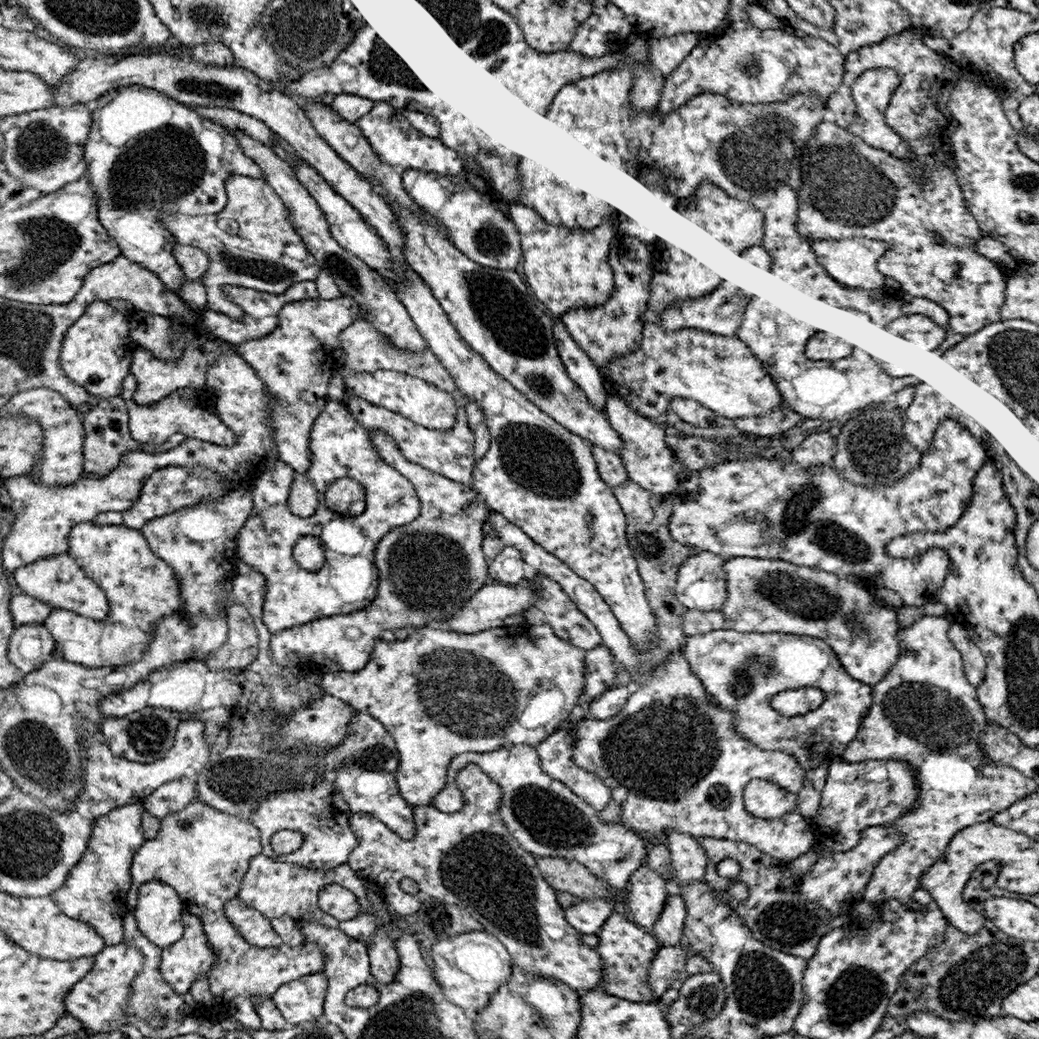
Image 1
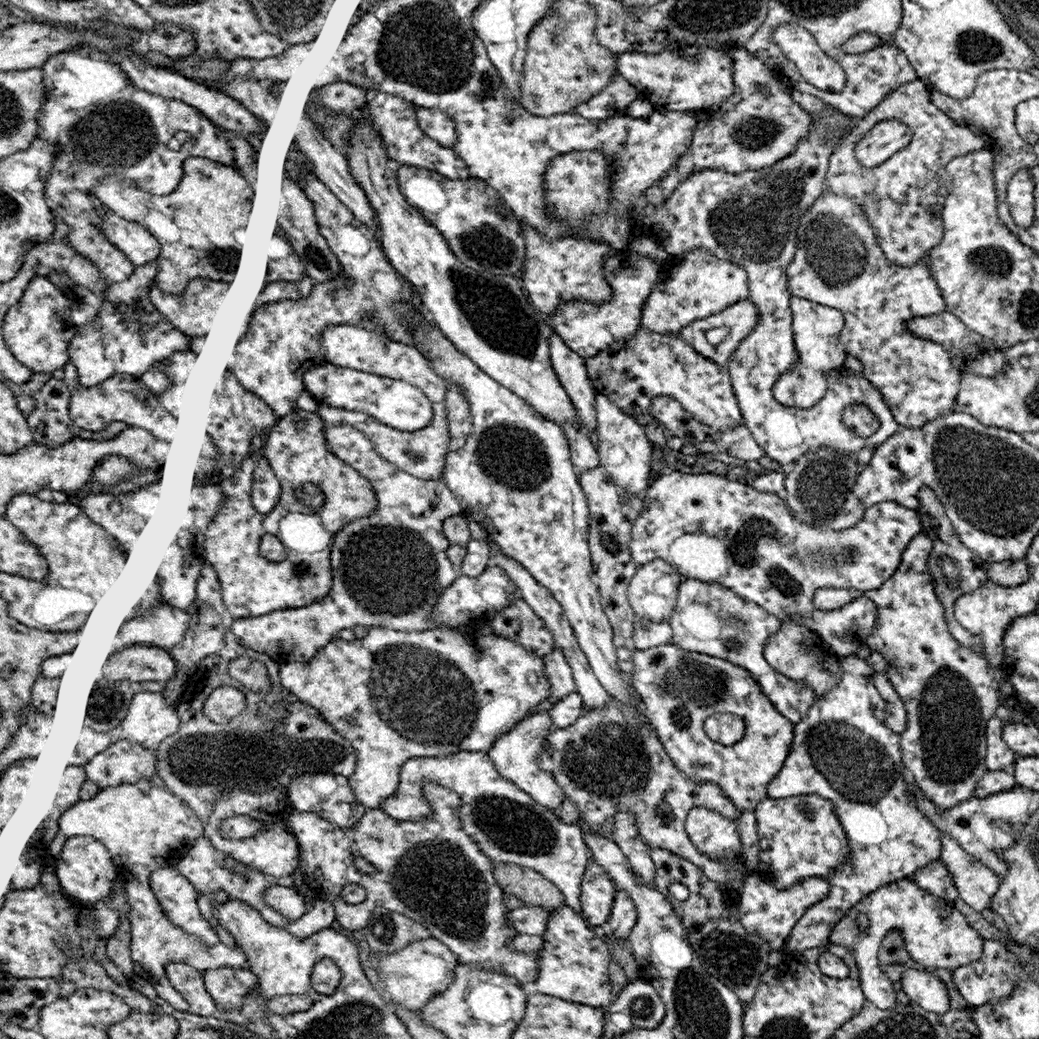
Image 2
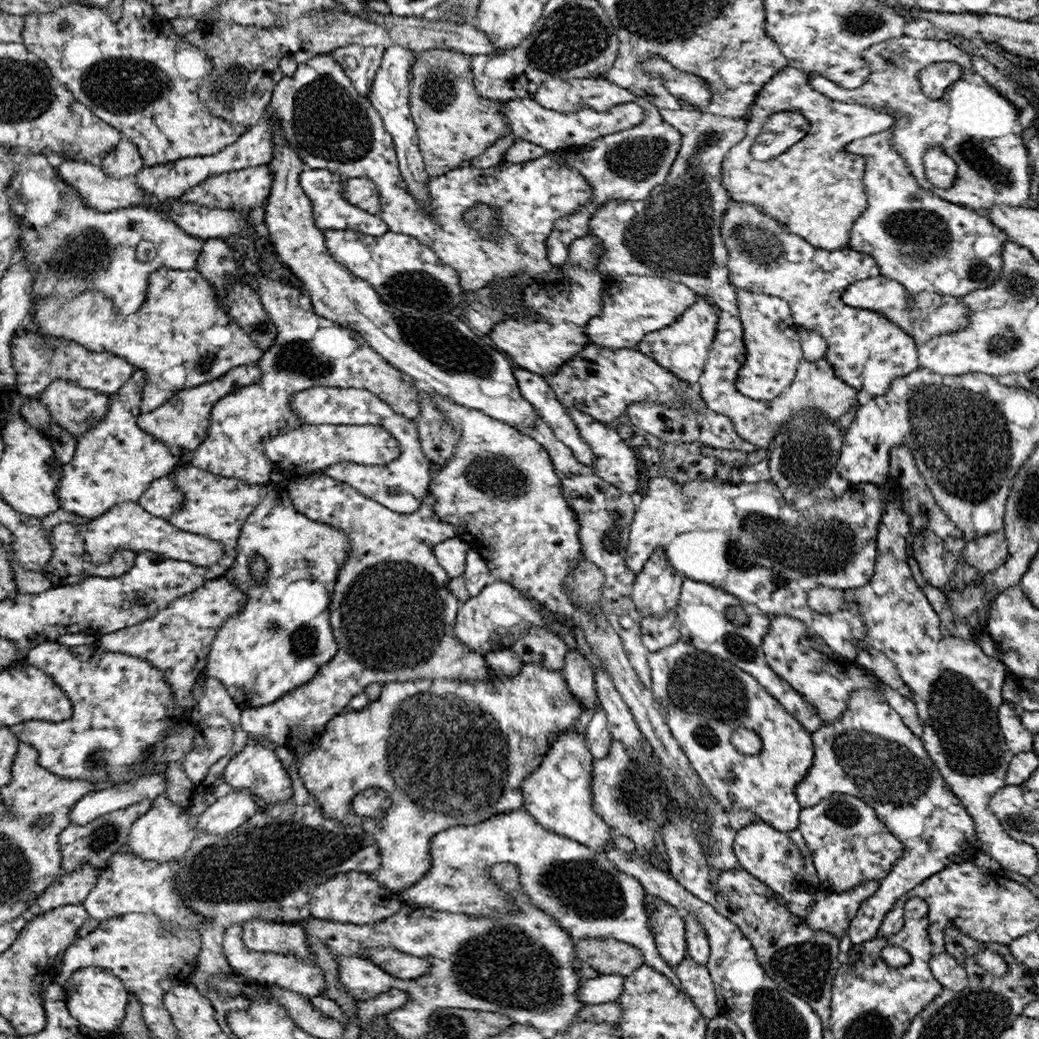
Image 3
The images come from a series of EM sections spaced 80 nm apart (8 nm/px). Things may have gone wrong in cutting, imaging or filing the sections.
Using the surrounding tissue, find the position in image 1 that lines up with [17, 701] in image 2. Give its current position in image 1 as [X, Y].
[90, 754]

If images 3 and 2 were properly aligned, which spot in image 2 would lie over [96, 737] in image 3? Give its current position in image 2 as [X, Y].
[66, 597]

